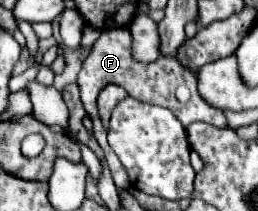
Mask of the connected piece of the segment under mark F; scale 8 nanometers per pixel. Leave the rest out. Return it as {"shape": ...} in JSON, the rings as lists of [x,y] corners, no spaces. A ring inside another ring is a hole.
{"shape":[[[105,28],[99,36],[99,40],[93,44],[89,56],[85,58],[83,62],[83,70],[79,72],[79,80],[77,80],[79,88],[81,88],[81,100],[83,100],[83,106],[87,110],[87,114],[91,116],[93,120],[93,136],[95,140],[99,142],[99,146],[103,148],[105,152],[105,160],[107,160],[107,166],[111,170],[111,176],[113,176],[113,182],[117,184],[117,188],[129,188],[129,176],[125,172],[125,168],[119,164],[119,158],[115,156],[115,152],[111,152],[111,146],[107,144],[107,136],[105,136],[105,128],[101,126],[101,120],[99,120],[99,114],[97,114],[97,94],[103,90],[103,86],[107,84],[117,84],[121,88],[125,88],[131,96],[135,96],[137,100],[141,102],[147,102],[147,104],[157,104],[157,106],[163,106],[163,108],[169,108],[177,120],[187,128],[189,124],[193,122],[207,122],[207,124],[213,124],[217,128],[227,128],[227,120],[223,116],[221,110],[213,108],[211,104],[207,104],[199,92],[197,92],[197,78],[193,72],[185,70],[185,66],[181,66],[175,58],[171,56],[161,56],[157,62],[153,64],[137,64],[133,58],[131,58],[131,34],[129,30],[125,28]],[[185,88],[185,96],[179,96],[179,90]]]}

